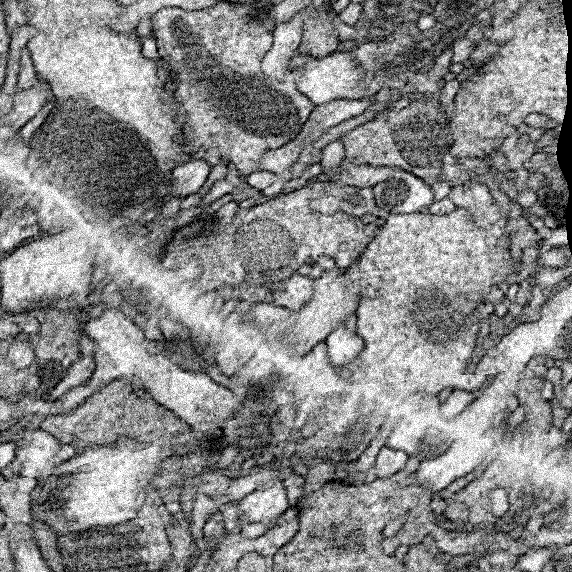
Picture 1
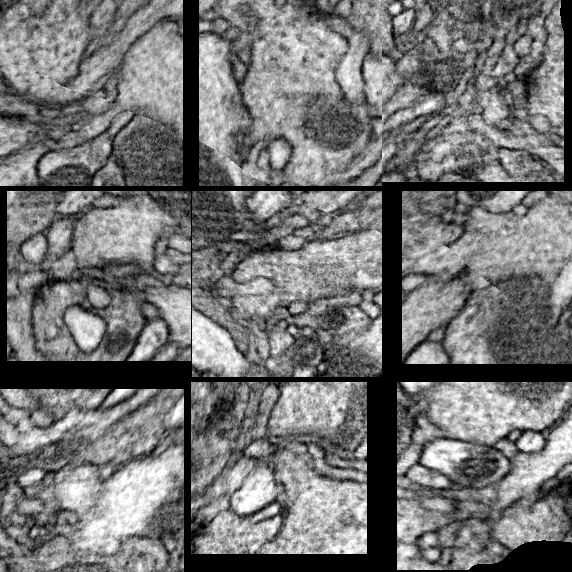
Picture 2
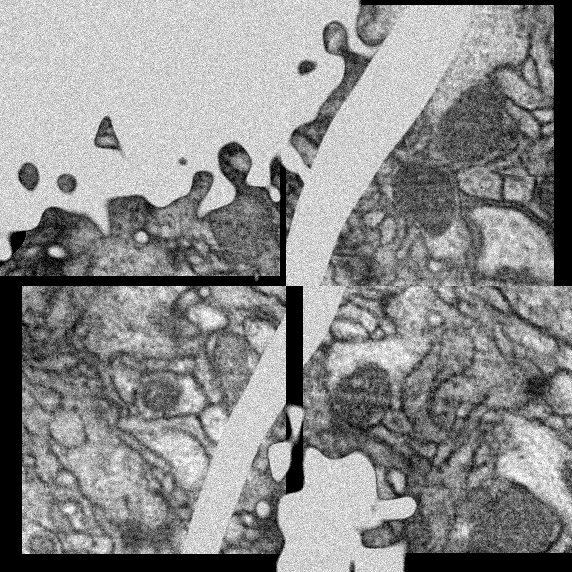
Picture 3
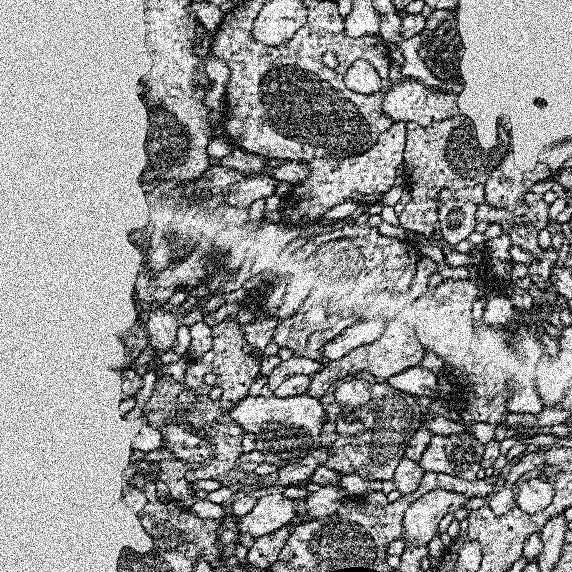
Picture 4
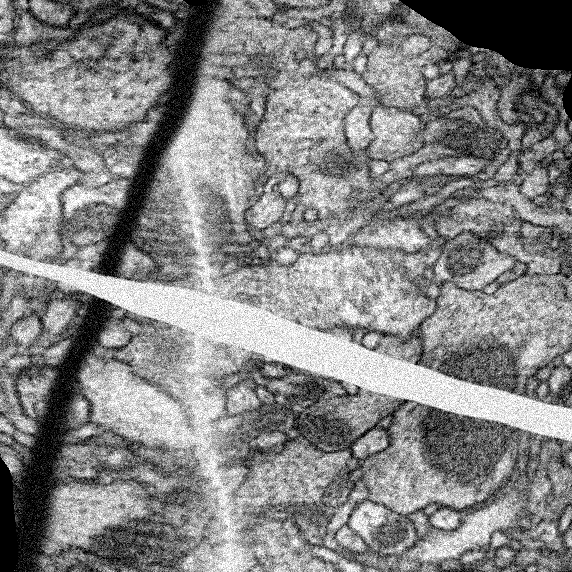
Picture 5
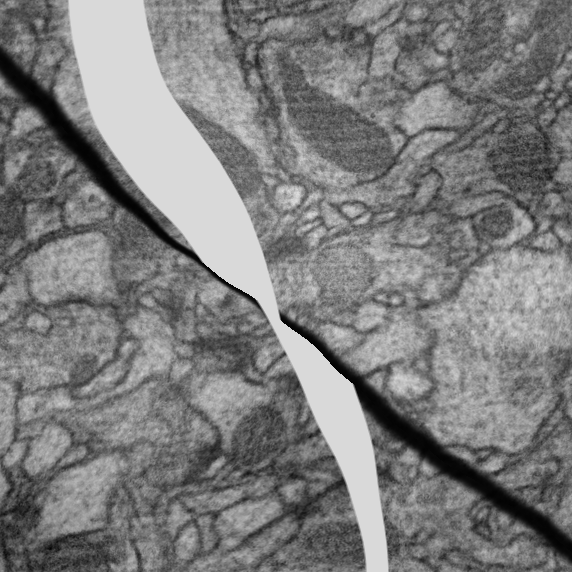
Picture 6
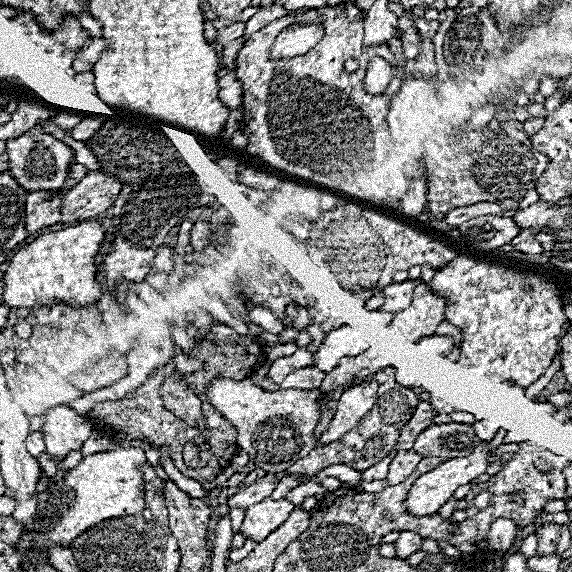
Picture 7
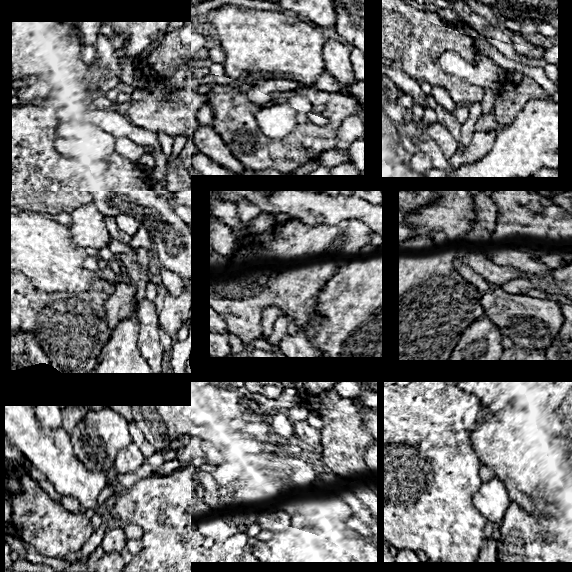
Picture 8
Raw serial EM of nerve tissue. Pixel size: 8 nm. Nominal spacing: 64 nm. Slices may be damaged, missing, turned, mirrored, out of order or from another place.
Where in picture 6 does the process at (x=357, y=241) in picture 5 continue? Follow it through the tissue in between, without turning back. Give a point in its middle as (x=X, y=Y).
(x=465, y=207)

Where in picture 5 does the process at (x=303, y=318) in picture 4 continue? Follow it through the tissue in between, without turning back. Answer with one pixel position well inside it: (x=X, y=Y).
(x=375, y=292)

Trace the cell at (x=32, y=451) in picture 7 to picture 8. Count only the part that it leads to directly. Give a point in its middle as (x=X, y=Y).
(x=126, y=224)

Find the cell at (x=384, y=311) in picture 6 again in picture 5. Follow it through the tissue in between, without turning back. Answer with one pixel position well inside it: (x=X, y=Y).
(x=302, y=390)

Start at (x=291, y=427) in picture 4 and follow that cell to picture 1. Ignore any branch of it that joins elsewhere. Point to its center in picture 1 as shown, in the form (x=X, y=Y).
(x=122, y=352)

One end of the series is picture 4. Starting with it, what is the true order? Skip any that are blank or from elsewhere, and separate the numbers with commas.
4, 3, 7, 6, 1, 8, 2, 5

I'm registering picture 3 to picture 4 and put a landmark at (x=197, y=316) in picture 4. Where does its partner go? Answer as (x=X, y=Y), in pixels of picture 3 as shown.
(x=417, y=282)

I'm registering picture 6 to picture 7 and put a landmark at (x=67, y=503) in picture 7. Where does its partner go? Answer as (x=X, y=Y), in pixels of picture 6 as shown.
(x=28, y=525)

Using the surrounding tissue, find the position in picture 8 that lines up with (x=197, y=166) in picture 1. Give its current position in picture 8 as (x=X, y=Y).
(x=296, y=344)

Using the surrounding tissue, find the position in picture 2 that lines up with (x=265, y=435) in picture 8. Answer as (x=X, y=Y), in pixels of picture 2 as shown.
(x=438, y=26)

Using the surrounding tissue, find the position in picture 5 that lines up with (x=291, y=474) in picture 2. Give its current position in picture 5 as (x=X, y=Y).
(x=265, y=549)

